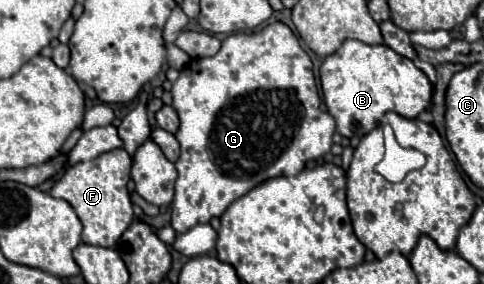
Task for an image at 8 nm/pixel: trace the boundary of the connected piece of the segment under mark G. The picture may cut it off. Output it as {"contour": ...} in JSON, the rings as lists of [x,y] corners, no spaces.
{"contour":[[[271,23],[261,33],[235,33],[235,35],[229,35],[227,39],[223,39],[223,47],[217,55],[203,57],[203,59],[193,59],[189,65],[183,67],[181,75],[173,83],[171,95],[173,95],[173,109],[177,111],[177,115],[181,119],[179,131],[175,133],[175,137],[181,145],[181,157],[175,163],[175,167],[179,171],[179,177],[175,181],[175,199],[173,199],[173,211],[171,211],[171,227],[175,229],[177,235],[189,231],[197,223],[209,223],[211,217],[221,217],[221,213],[233,201],[237,201],[239,197],[249,193],[255,185],[259,185],[267,179],[273,179],[277,175],[295,175],[295,173],[299,173],[305,167],[305,161],[311,161],[311,159],[317,159],[317,157],[325,155],[333,145],[331,137],[335,133],[335,119],[327,111],[321,109],[311,59],[305,53],[305,49],[299,45],[299,39],[293,35],[293,31],[283,23]]]}

